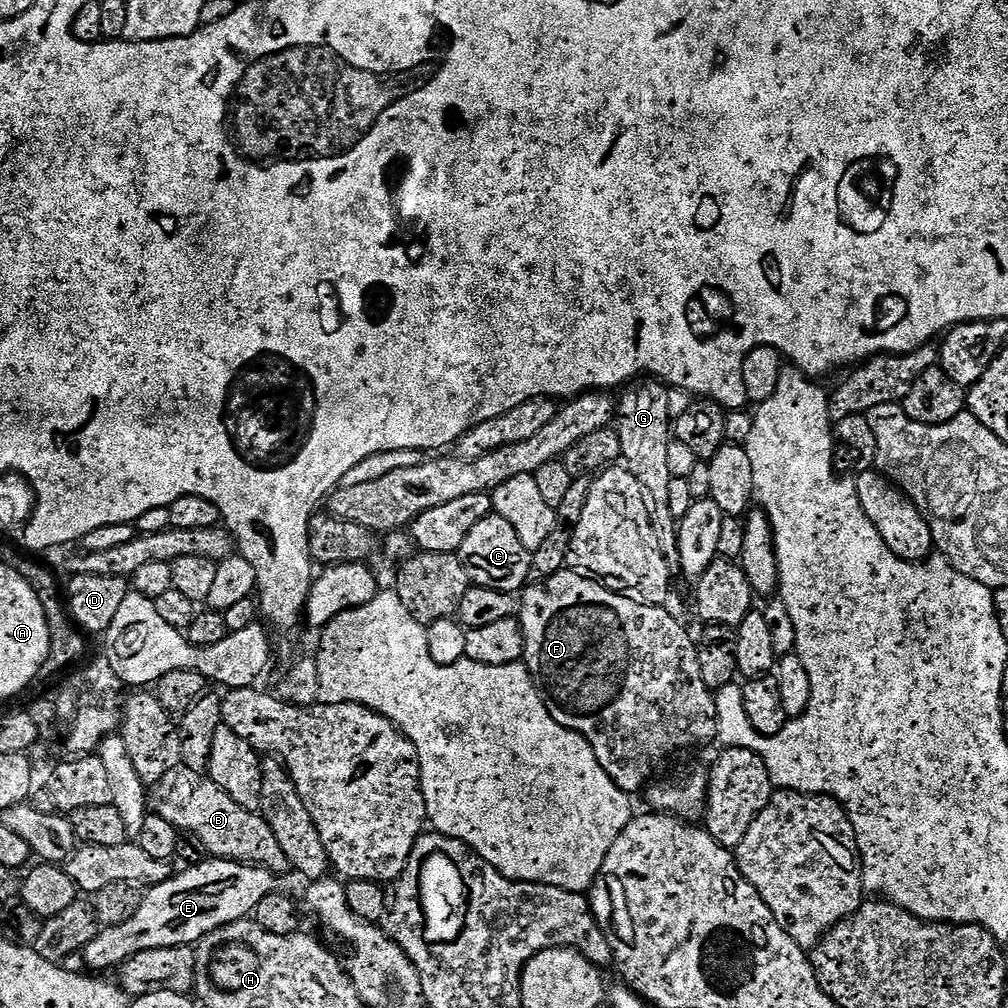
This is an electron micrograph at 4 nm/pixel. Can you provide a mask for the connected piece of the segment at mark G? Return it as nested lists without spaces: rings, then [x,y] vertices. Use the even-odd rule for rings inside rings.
[[[644,378],[633,382],[619,393],[614,408],[614,427],[620,443],[620,460],[634,478],[644,488],[644,494],[650,501],[650,515],[657,533],[663,534],[673,518],[668,505],[669,487],[672,480],[666,467],[666,446],[673,439],[674,407],[668,397],[669,385],[655,379]]]

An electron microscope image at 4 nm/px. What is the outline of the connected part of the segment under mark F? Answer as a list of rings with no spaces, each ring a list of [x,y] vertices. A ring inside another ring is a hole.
[[[565,570],[545,580],[529,583],[523,589],[518,600],[518,619],[524,639],[522,662],[527,666],[529,674],[532,675],[532,681],[546,710],[550,710],[550,718],[554,718],[554,722],[558,722],[558,726],[569,728],[572,732],[577,732],[579,736],[584,736],[586,742],[590,742],[590,746],[594,750],[594,758],[598,758],[598,766],[602,766],[602,770],[606,770],[606,774],[610,774],[613,782],[629,794],[635,794],[640,787],[643,789],[649,783],[647,780],[651,778],[652,771],[663,760],[670,759],[675,752],[684,752],[687,748],[696,748],[699,744],[708,744],[711,740],[717,739],[716,698],[714,692],[707,688],[705,682],[702,682],[696,644],[693,637],[688,637],[687,630],[667,612],[668,610],[667,607],[646,604],[639,598],[621,594],[619,591],[605,586],[599,579],[589,578],[576,570]]]

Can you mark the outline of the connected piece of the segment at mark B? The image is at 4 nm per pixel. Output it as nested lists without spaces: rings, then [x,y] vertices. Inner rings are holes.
[[[177,770],[163,776],[159,784],[155,785],[154,792],[156,792],[155,815],[166,818],[166,822],[170,822],[181,833],[200,839],[206,852],[213,857],[238,860],[241,864],[254,864],[258,868],[267,868],[273,874],[289,871],[290,865],[286,854],[282,854],[282,846],[278,846],[278,838],[274,838],[274,830],[270,830],[264,817],[259,812],[251,812],[238,806],[238,802],[234,802],[234,798],[230,798],[230,794],[226,794],[226,790],[222,790],[211,778],[197,779],[186,770]]]

